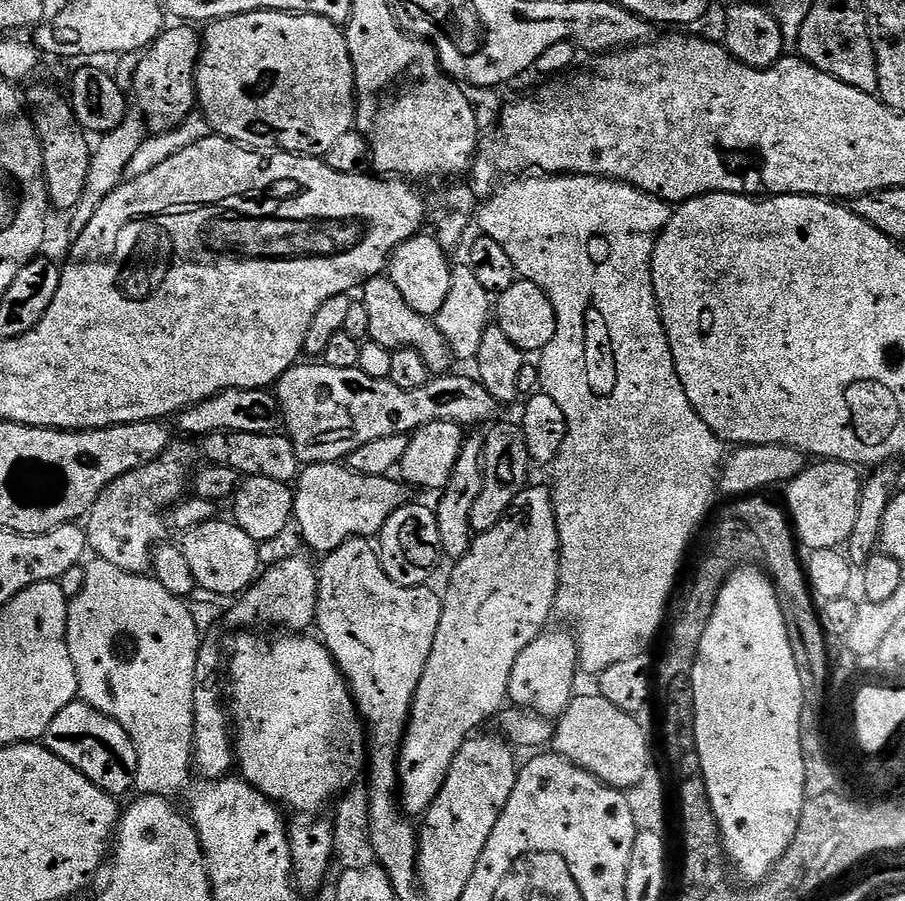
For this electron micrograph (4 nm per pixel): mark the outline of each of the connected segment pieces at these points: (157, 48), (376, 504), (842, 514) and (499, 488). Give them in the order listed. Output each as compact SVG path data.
M192 26L165 27L143 53L141 65L137 68L134 88L135 103L144 112L149 133L174 130L188 116L197 111L196 68L200 65L202 36Z
M340 462L307 465L294 484L294 524L300 527L301 538L314 551L327 554L347 540L375 537L384 529L394 510L390 481L388 476L363 476Z
M841 460L812 462L793 480L787 481L788 504L786 511L799 543L805 549L817 552L823 548L839 549L847 545L858 518L860 489L862 487L861 469L855 464L844 464Z
M496 422L487 429L488 436L483 437L484 442L484 474L485 477L504 476L504 484L485 483L482 494L478 494L478 502L474 502L474 510L470 510L470 526L473 533L479 534L498 526L498 522L509 515L510 506L514 498L523 492L528 480L528 464L530 457L524 429L519 423L500 424Z

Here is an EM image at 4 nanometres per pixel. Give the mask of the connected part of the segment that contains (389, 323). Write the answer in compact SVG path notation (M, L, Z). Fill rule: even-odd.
M381 274L372 280L365 280L362 285L362 302L366 306L366 314L370 315L370 330L368 340L378 346L390 349L413 348L426 358L426 366L433 374L444 374L449 371L448 363L454 360L452 350L446 338L430 322L429 317L418 314L402 298L398 286L387 275Z

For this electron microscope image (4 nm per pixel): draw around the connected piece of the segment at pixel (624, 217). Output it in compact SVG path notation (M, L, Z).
M528 174L523 178L513 179L511 182L505 183L503 187L492 193L483 201L484 204L480 208L480 229L479 231L485 236L494 238L494 242L498 242L498 246L502 246L502 250L506 250L510 262L514 262L514 270L517 277L521 280L529 280L534 282L534 286L538 286L550 298L550 306L554 306L554 314L556 315L556 333L551 342L547 344L544 351L539 353L538 367L540 369L540 388L543 395L554 398L554 402L558 402L562 414L566 414L566 426L568 433L566 434L566 442L562 446L562 450L556 455L556 459L550 465L550 471L556 477L550 481L552 489L552 505L556 511L556 525L558 526L558 538L560 539L560 589L556 591L556 607L555 611L560 612L573 624L576 637L576 645L578 646L578 654L580 655L579 671L584 672L592 678L598 678L602 674L602 670L606 670L610 666L614 666L614 662L626 662L626 658L634 658L641 654L647 653L648 647L652 644L652 639L656 636L656 631L665 623L664 607L668 604L668 595L672 592L672 587L676 584L676 571L680 568L680 563L684 560L684 551L688 548L688 539L696 532L696 527L704 520L704 515L708 512L708 507L712 504L712 495L718 492L718 477L720 475L721 465L726 459L725 441L715 436L710 430L710 426L706 426L706 422L702 422L702 418L694 410L694 406L690 406L690 398L686 398L686 390L682 390L682 382L676 373L674 366L674 358L670 350L670 342L666 338L666 330L664 324L660 321L660 309L656 307L656 295L654 294L654 282L652 281L652 255L654 254L654 246L656 239L660 237L660 231L670 222L673 209L668 201L659 200L656 196L646 194L637 188L631 188L630 185L624 184L620 180L604 180L601 176L578 176L575 174Z

